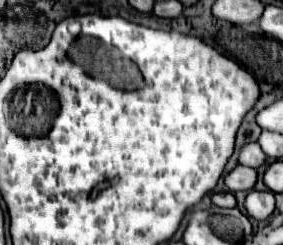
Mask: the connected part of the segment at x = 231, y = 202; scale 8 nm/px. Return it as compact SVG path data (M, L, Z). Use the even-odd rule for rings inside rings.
M220 192L220 194L212 194L212 204L220 206L220 208L234 208L236 198L230 192Z

